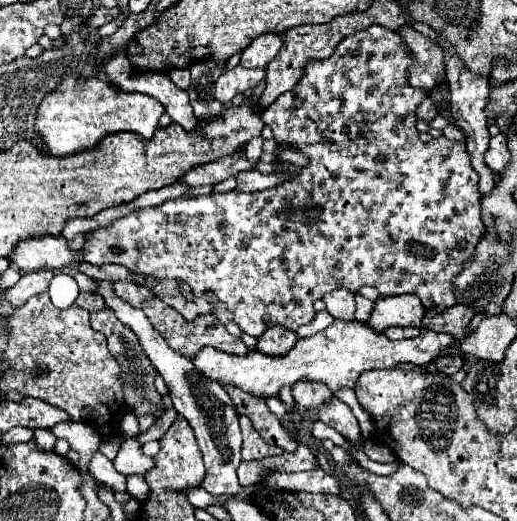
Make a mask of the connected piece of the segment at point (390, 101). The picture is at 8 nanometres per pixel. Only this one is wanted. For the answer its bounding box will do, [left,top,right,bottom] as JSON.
[81,25,483,337]

